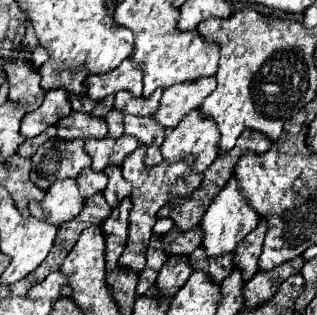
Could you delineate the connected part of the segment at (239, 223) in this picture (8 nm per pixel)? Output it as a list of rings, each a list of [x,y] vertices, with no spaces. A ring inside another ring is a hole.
[[[232,178],[224,190],[212,200],[210,208],[206,210],[204,218],[200,220],[200,230],[202,230],[202,248],[206,258],[218,258],[228,252],[234,252],[234,248],[258,226],[258,216],[248,208],[248,202],[242,198],[236,180]]]

